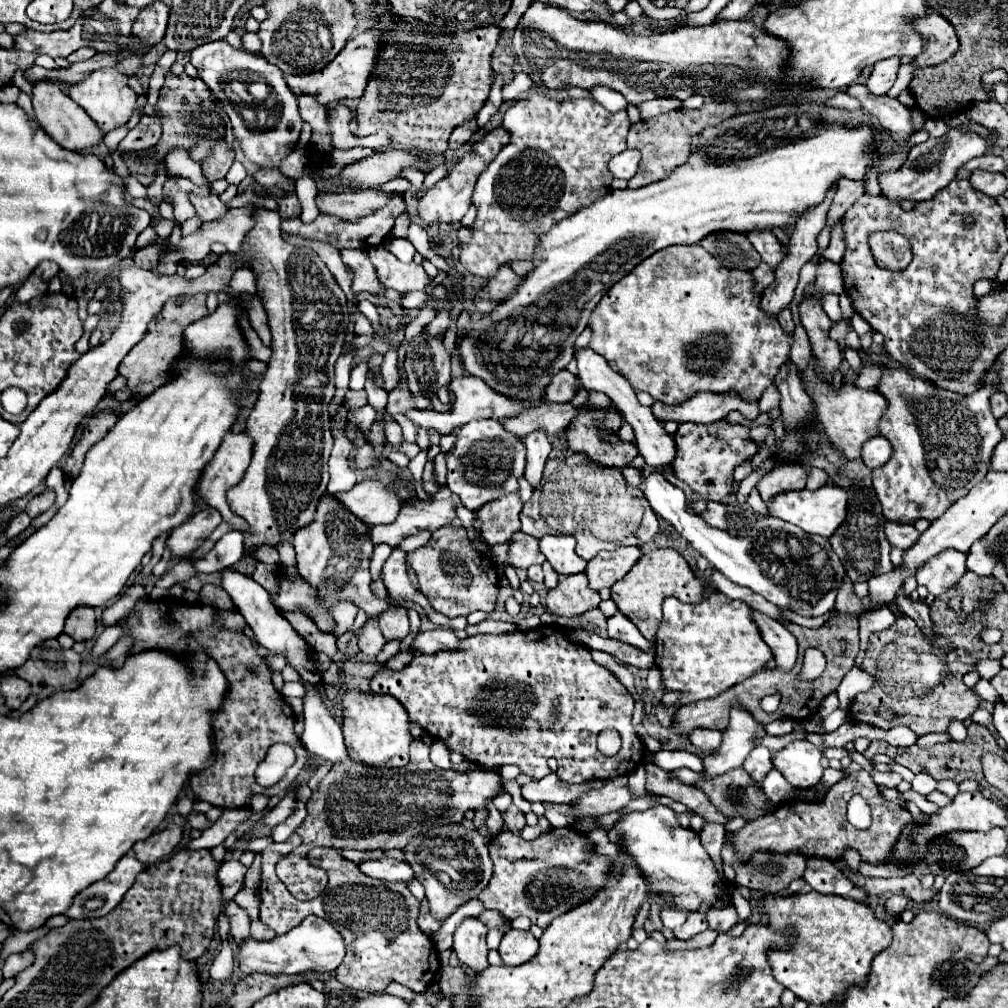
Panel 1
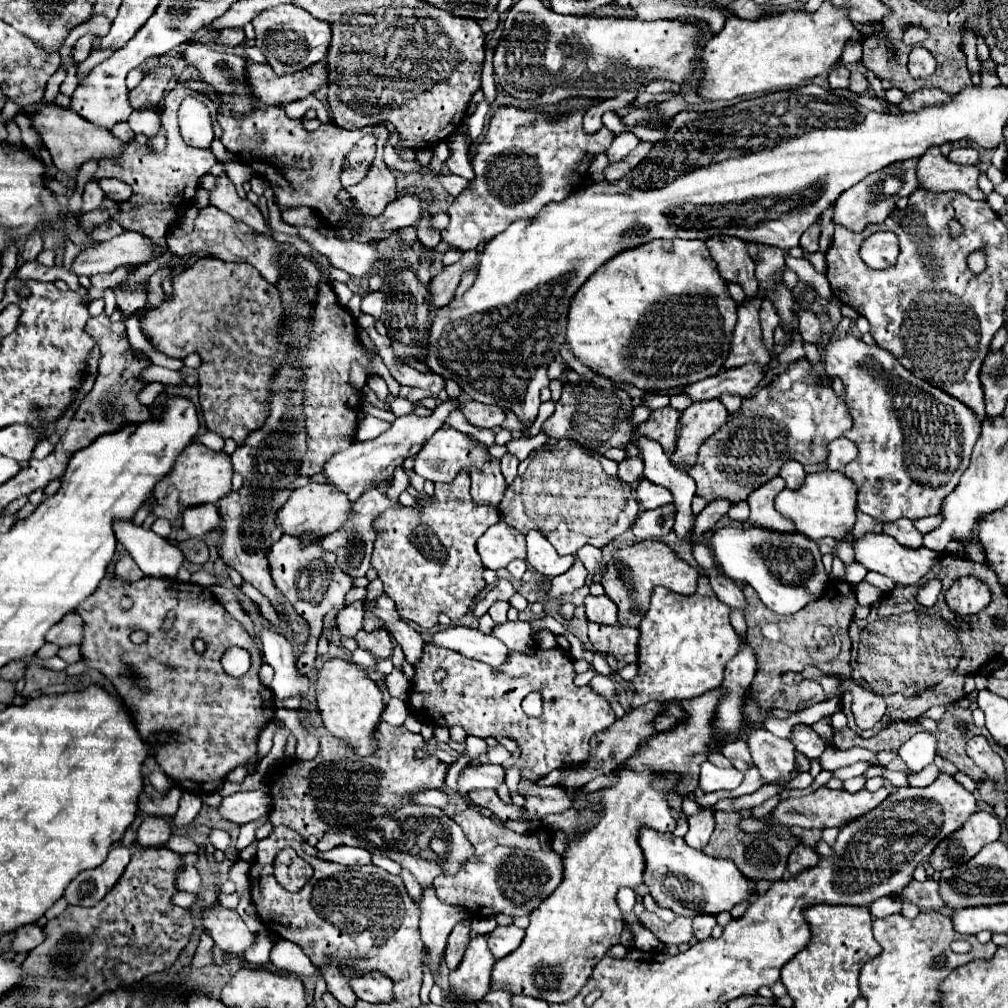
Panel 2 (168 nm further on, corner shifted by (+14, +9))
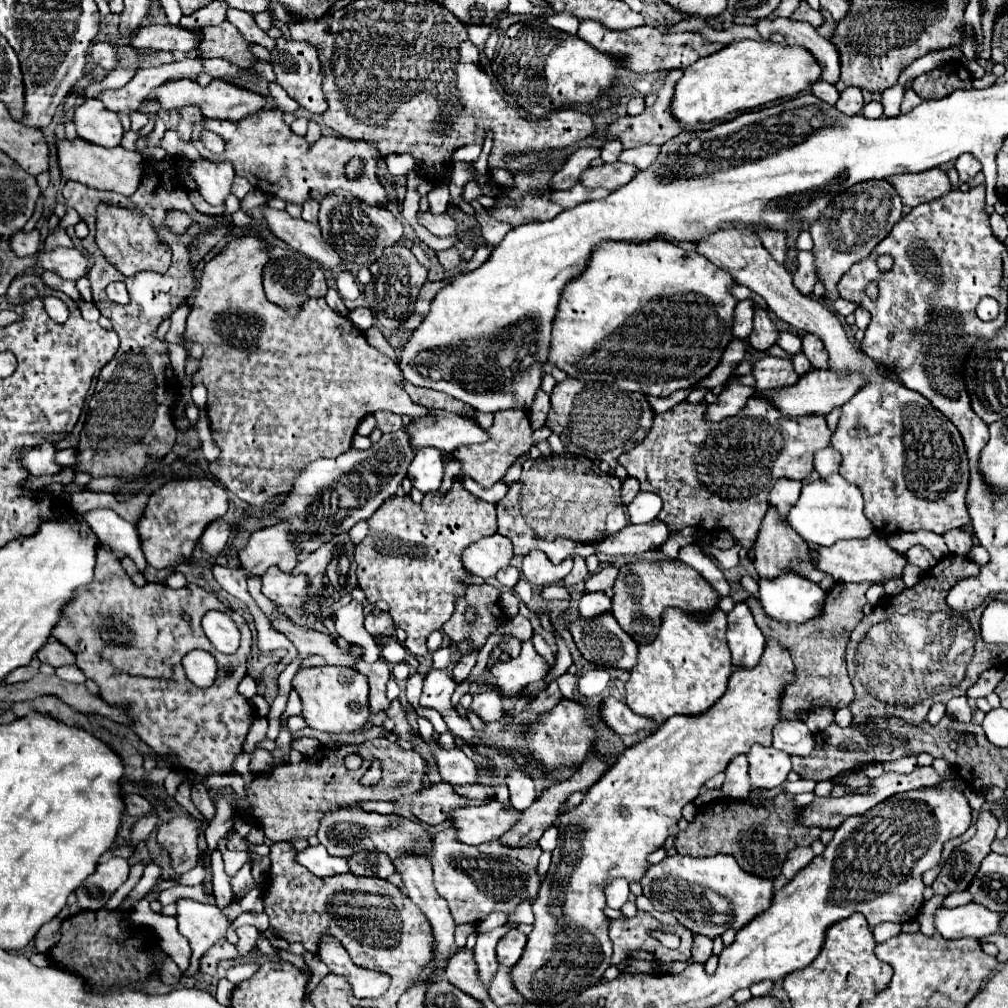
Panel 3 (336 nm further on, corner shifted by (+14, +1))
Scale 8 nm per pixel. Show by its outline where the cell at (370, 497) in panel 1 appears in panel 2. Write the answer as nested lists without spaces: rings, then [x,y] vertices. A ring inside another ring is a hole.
[[[310,483],[302,489],[296,489],[290,495],[290,501],[278,509],[278,525],[282,525],[284,535],[294,535],[302,541],[302,545],[310,545],[310,541],[316,541],[318,537],[324,537],[338,529],[348,517],[350,517],[352,503],[346,499],[344,493],[330,485],[322,483]]]

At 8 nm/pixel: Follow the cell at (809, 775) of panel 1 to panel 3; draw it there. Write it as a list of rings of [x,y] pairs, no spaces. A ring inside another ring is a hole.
[[[758,743],[752,745],[748,753],[748,763],[750,763],[748,775],[752,787],[762,787],[762,789],[772,789],[782,785],[792,769],[788,753]]]

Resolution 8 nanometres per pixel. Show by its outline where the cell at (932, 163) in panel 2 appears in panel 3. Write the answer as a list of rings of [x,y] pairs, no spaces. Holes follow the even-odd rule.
[[[940,167],[930,169],[926,173],[908,173],[906,177],[890,177],[888,181],[892,181],[904,205],[908,207],[930,203],[934,199],[944,197],[948,191],[952,191],[952,183],[946,171],[942,171]]]

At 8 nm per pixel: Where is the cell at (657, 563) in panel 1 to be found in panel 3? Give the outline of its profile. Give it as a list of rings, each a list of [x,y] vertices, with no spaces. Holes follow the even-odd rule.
[[[678,559],[624,563],[612,589],[612,615],[636,643],[654,641],[664,607],[680,607],[688,613],[708,613],[718,603],[718,595],[714,589],[710,589],[710,585],[706,585],[704,577],[698,571],[682,565]]]

